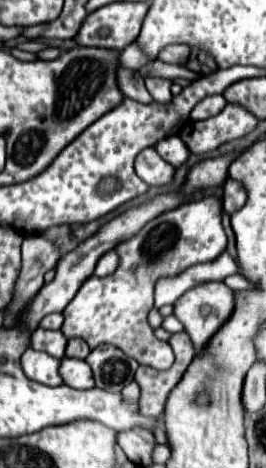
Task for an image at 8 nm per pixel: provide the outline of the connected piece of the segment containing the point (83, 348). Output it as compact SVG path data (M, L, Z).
M69 338L69 342L67 342L67 350L65 350L67 356L85 360L89 352L91 352L91 348L87 346L87 342L83 342L83 340L79 340L79 338Z

